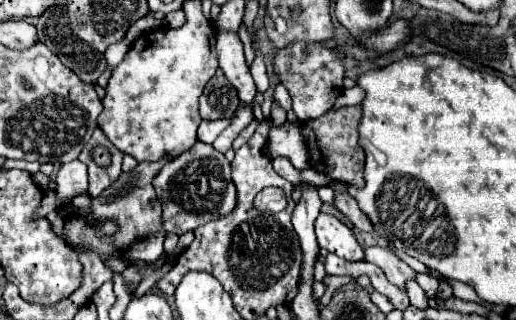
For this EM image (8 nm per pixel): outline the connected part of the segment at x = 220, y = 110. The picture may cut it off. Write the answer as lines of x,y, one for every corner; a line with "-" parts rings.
217,69
213,79
205,85
205,91
199,99
199,115
203,119
221,119
231,117
239,105
237,89
225,79
223,71

